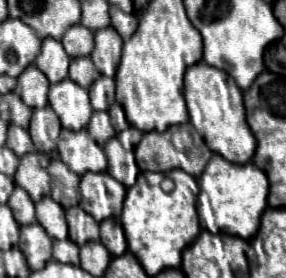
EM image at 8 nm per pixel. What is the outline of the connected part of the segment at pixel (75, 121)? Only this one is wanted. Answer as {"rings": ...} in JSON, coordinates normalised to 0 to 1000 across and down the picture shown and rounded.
{"rings":[[[220,284],[171,313],[171,378],[213,428],[213,450],[248,471],[297,464],[311,450],[311,414],[325,414],[304,320],[269,313],[248,284]]]}

